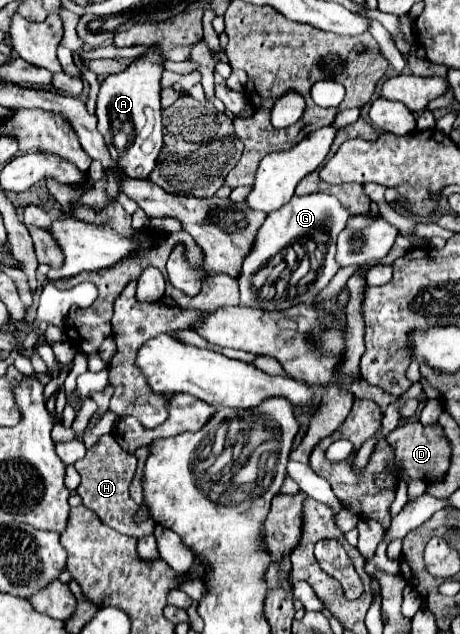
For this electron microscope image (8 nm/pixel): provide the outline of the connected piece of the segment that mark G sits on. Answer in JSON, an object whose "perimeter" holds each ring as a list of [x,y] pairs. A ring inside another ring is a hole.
{"perimeter":[[[314,193],[314,195],[304,195],[298,197],[294,195],[284,207],[280,207],[274,213],[268,213],[262,229],[256,235],[256,243],[246,255],[244,265],[242,265],[242,275],[238,277],[240,285],[240,305],[250,305],[250,307],[260,307],[260,309],[288,309],[296,303],[310,303],[316,299],[316,295],[330,283],[330,279],[338,271],[338,263],[334,259],[336,255],[336,237],[338,233],[346,227],[348,219],[354,217],[354,213],[346,211],[338,199],[326,193]],[[280,253],[282,259],[300,259],[300,263],[294,263],[288,267],[288,281],[286,281],[286,291],[282,295],[274,295],[270,301],[262,301],[252,285],[252,277],[276,255]],[[310,263],[310,271],[304,271],[306,265]]]}

